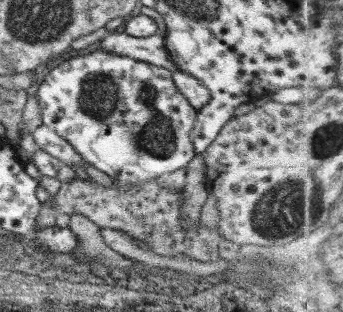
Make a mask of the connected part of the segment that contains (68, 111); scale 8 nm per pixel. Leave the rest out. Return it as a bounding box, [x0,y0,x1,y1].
[35,50,198,184]

